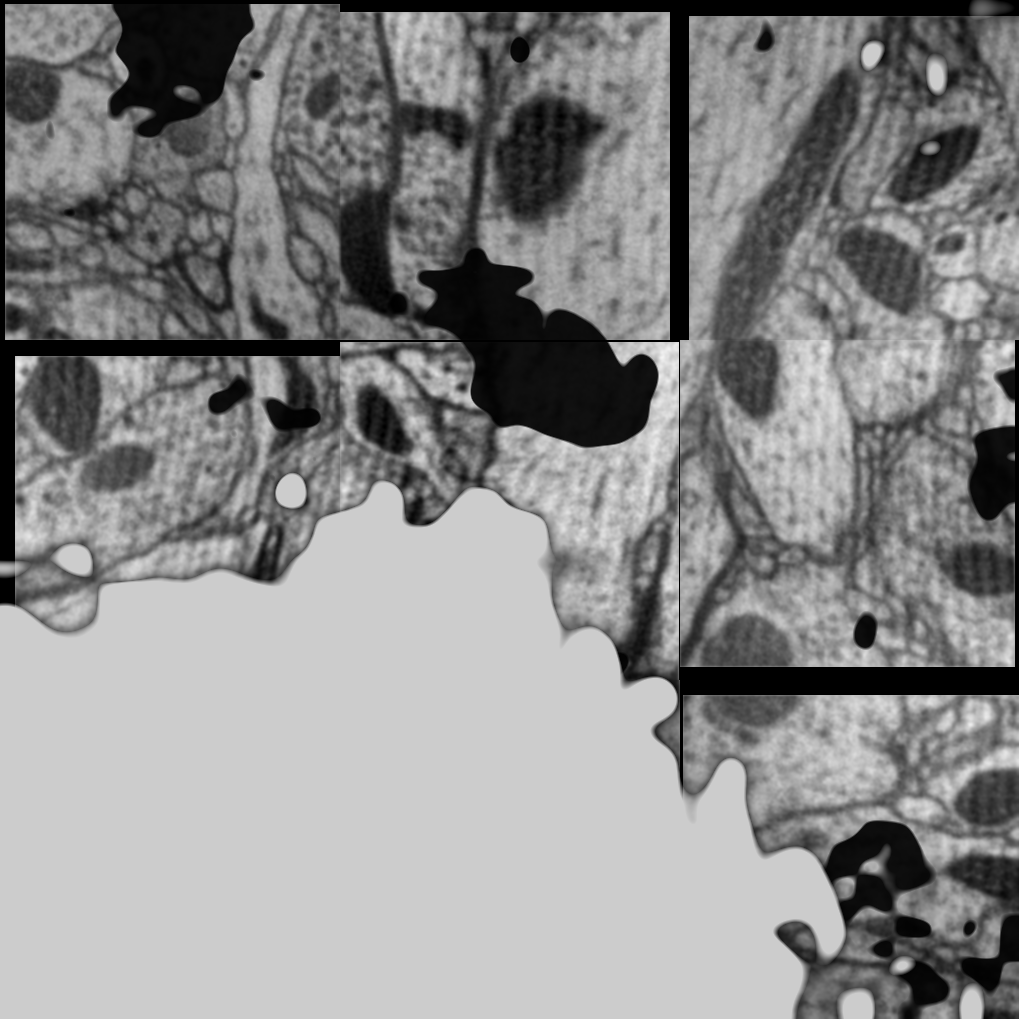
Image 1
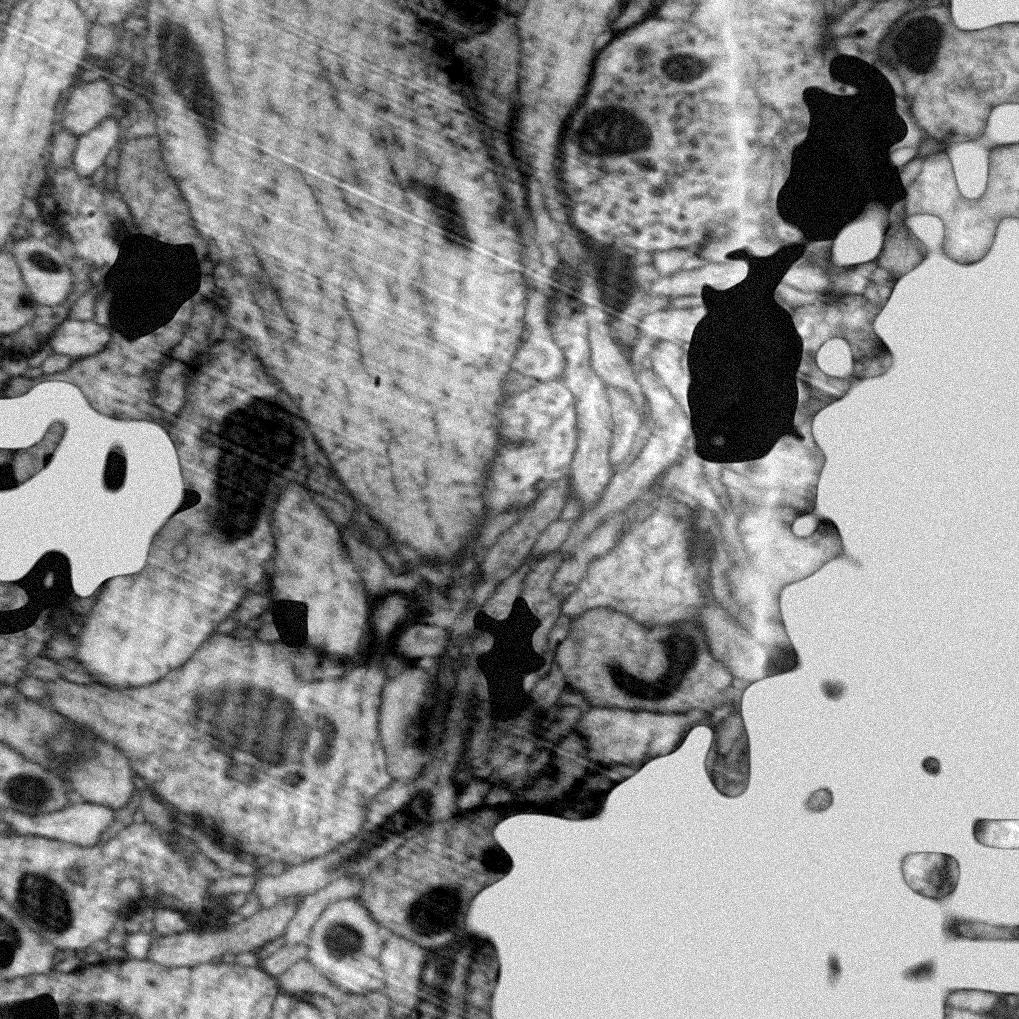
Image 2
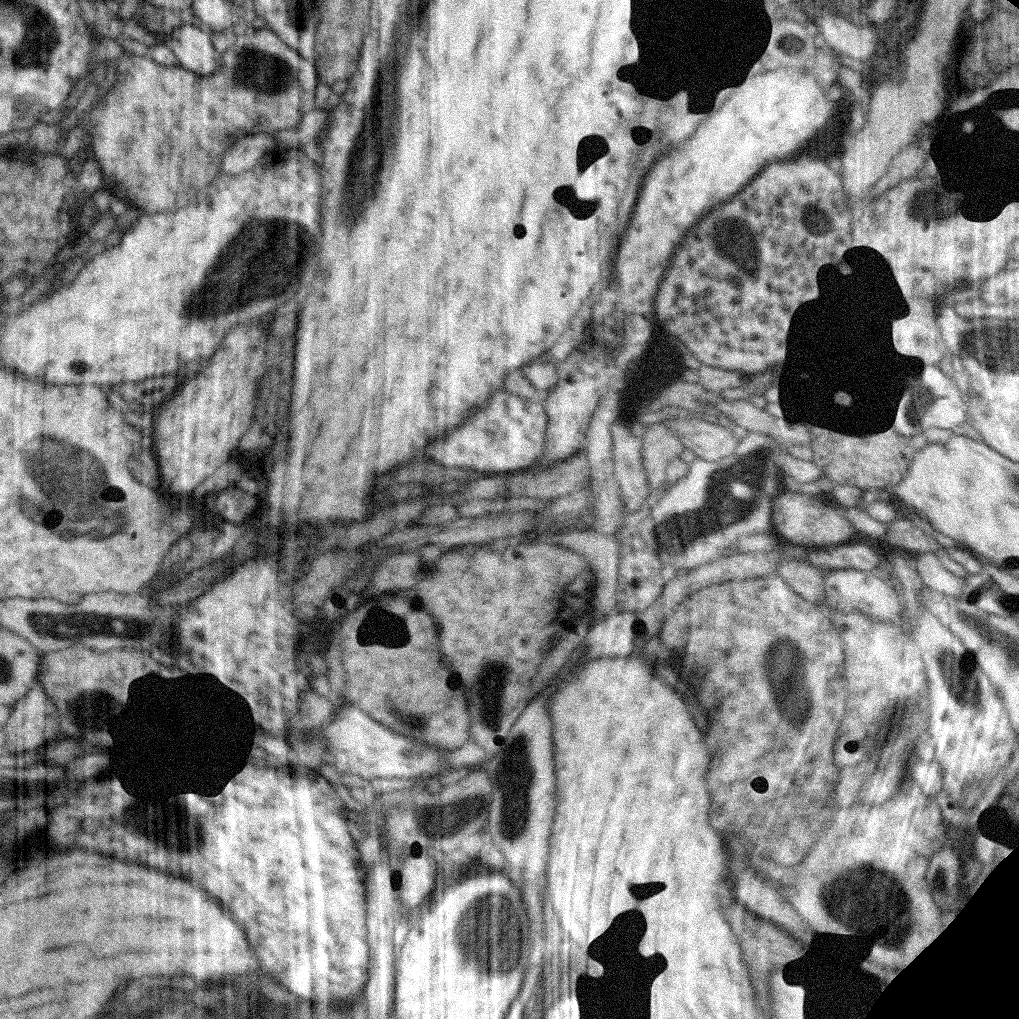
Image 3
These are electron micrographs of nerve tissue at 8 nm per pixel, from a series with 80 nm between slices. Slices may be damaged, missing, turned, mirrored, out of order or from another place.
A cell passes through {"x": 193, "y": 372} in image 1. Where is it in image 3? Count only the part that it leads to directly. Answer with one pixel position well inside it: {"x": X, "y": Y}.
{"x": 803, "y": 578}

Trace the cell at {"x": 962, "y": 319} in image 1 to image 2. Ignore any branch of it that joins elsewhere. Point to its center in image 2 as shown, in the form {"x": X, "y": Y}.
{"x": 77, "y": 340}

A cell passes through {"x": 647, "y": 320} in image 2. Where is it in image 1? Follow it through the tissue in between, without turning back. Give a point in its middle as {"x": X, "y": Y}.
{"x": 306, "y": 259}

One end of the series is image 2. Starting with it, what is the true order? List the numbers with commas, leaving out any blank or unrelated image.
2, 3, 1

